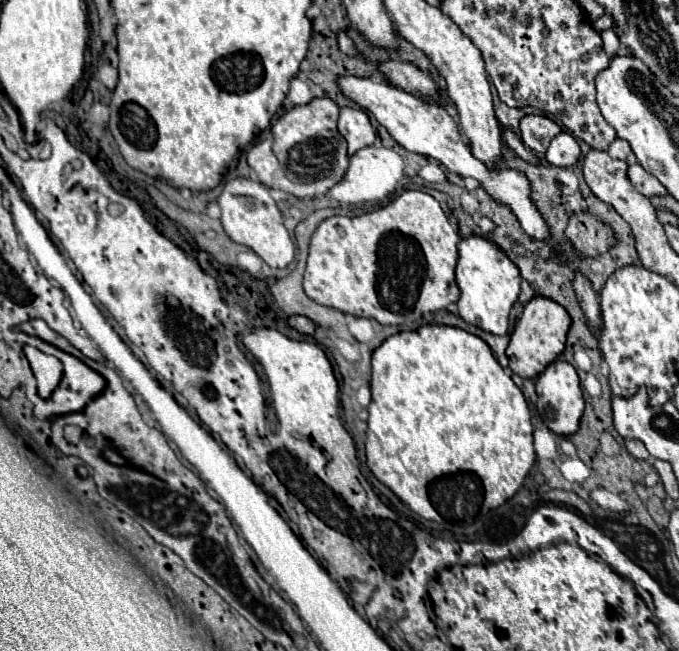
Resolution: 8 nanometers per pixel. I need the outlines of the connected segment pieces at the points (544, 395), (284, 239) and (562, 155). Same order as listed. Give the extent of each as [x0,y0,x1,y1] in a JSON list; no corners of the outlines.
[[536,360,584,436],[218,178,294,268],[546,132,580,168]]

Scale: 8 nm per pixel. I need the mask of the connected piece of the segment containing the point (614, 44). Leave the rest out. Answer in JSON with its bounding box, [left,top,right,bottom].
[600,28,620,58]

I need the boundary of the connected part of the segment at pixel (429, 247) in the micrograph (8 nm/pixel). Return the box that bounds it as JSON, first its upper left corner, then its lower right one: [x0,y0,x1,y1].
[304,190,460,326]

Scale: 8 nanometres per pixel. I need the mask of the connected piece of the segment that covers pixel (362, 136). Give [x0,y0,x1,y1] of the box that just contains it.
[338,108,376,156]

